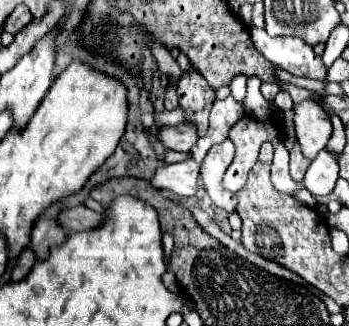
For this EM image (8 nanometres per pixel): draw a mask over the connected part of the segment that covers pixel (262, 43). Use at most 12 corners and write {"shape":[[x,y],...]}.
{"shape":[[249,27],[255,49],[295,77],[321,79],[327,67],[299,37]]}

